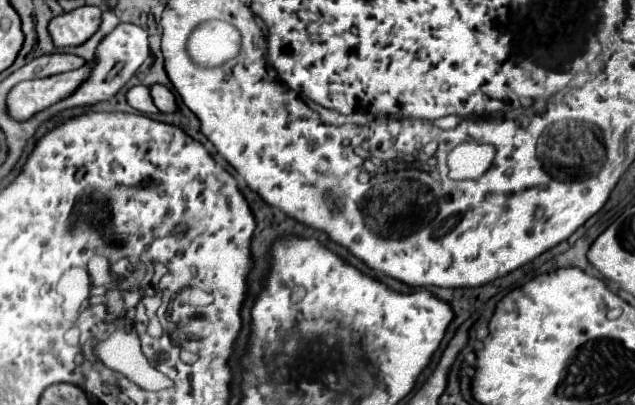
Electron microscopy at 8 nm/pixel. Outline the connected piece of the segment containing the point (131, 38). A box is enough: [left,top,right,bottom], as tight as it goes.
[36,23,150,123]

